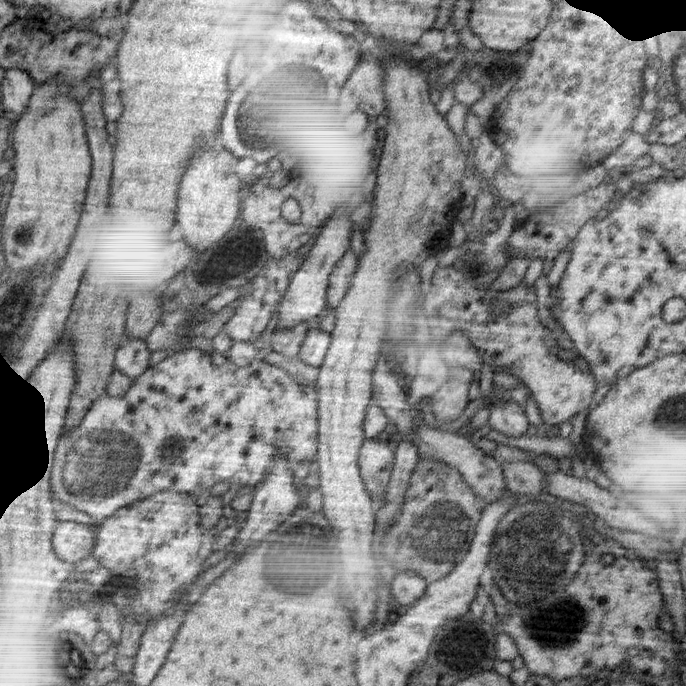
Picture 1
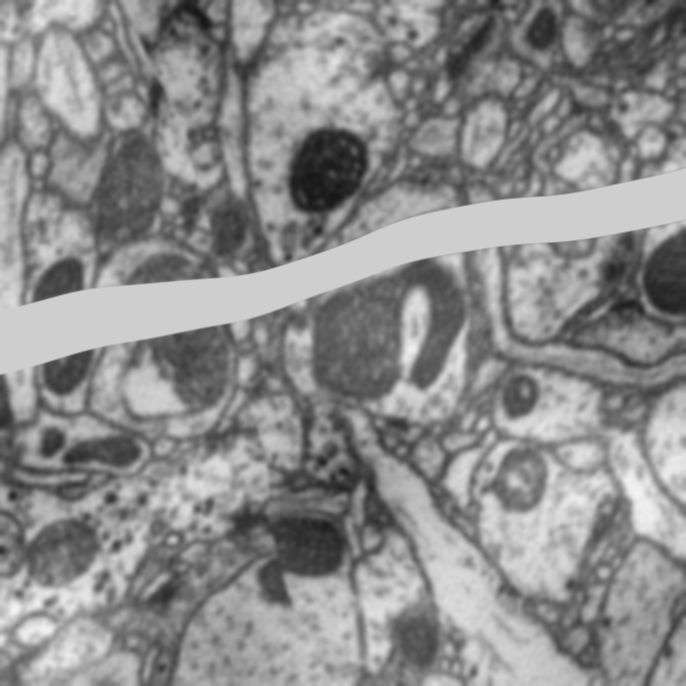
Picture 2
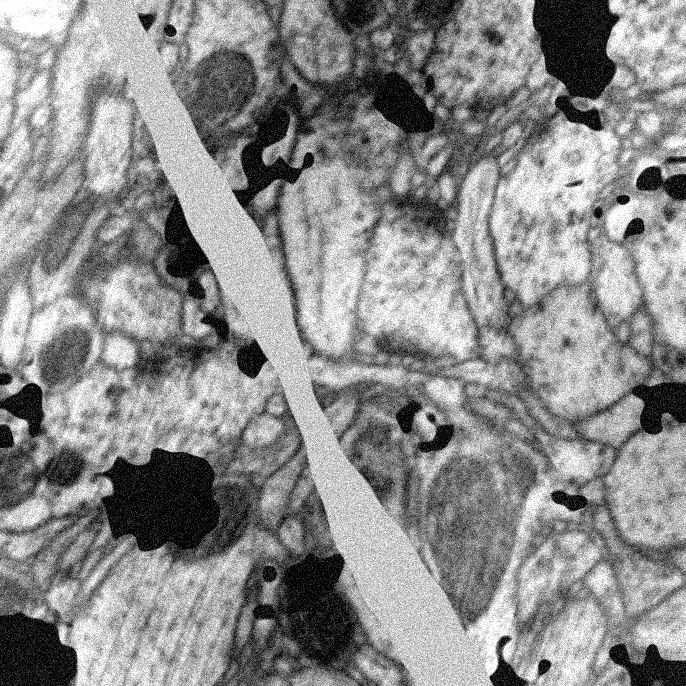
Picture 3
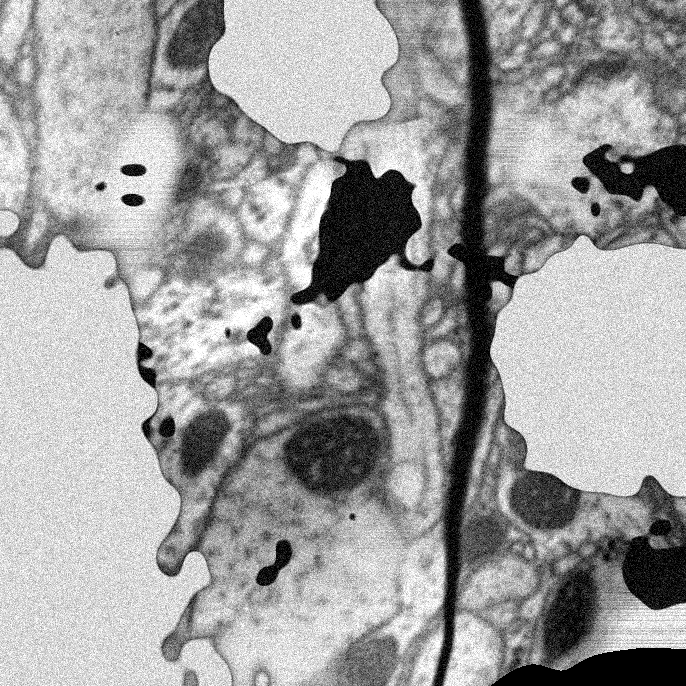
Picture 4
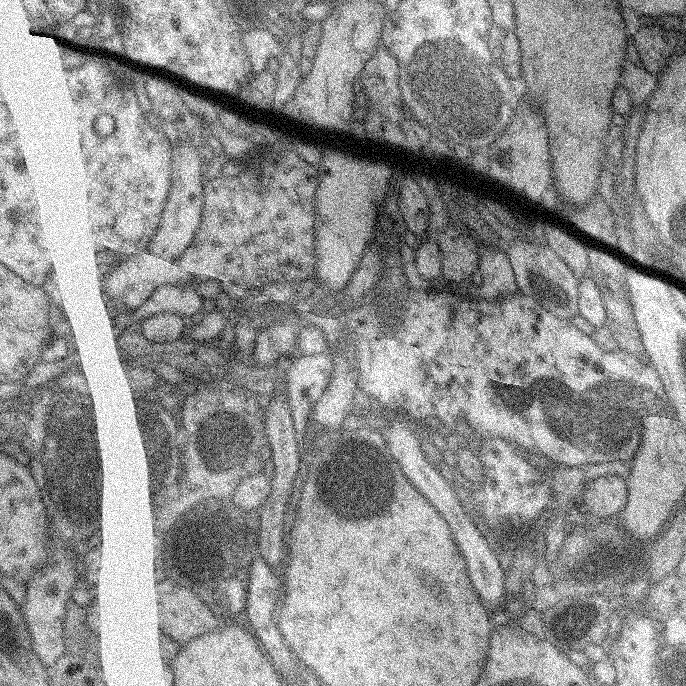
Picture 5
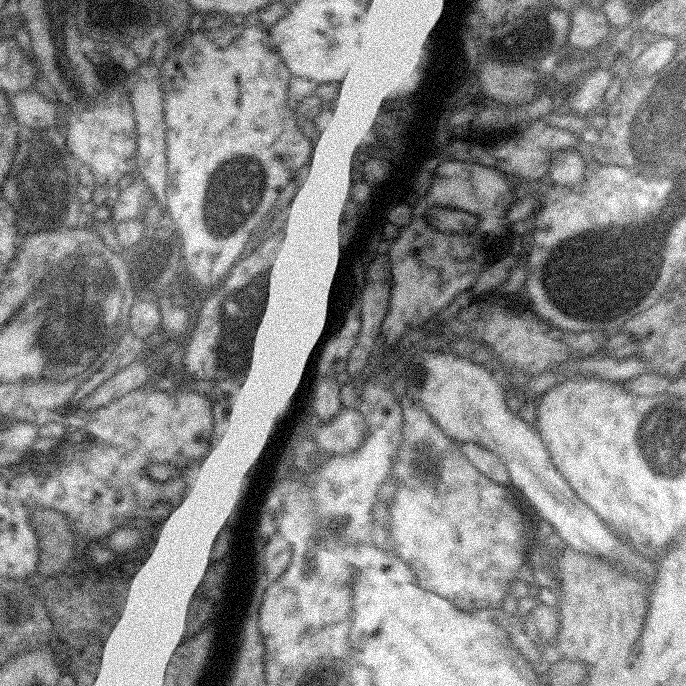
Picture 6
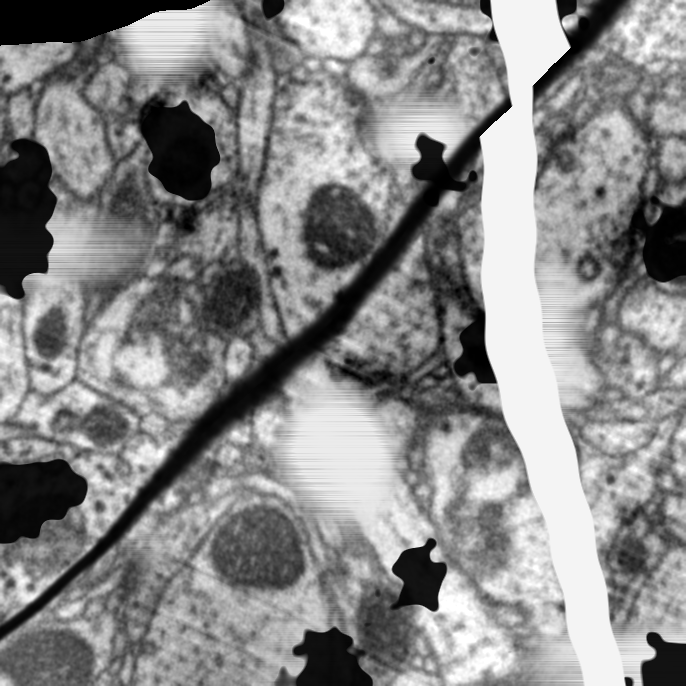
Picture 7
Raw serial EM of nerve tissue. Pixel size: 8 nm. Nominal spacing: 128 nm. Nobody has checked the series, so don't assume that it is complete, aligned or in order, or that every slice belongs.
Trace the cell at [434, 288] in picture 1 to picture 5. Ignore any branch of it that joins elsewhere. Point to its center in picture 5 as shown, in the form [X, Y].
[256, 228]

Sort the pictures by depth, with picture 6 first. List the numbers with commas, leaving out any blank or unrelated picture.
6, 2, 7, 3, 5, 1, 4

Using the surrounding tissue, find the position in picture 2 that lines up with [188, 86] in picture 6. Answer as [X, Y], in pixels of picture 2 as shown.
[266, 57]

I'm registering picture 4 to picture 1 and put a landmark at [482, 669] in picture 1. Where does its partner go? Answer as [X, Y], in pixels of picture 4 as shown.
[493, 551]

